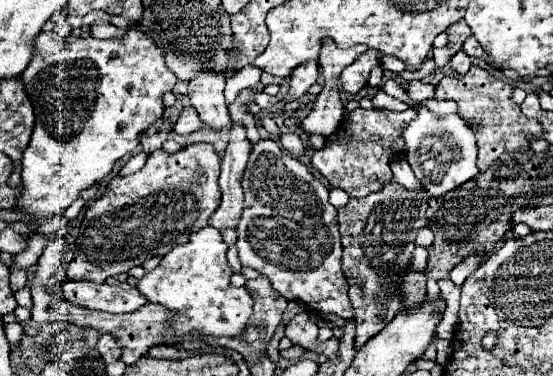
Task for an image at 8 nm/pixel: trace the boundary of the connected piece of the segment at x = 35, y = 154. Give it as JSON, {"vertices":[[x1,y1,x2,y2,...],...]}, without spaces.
{"vertices":[[129,29,123,35,123,39,95,39,95,37,73,37,73,35,63,39,63,37,57,37,55,33,41,31,37,35,37,39,35,39,35,55,33,55,31,63,27,65,27,69,23,71,21,79,23,79,23,85,25,85,25,91,27,91,29,99,33,103,33,109,35,109,35,129,33,129,31,143,23,153,23,171,21,171,23,191,21,191,17,209,23,209,23,211,35,215,37,217,35,223,39,223,43,217,55,217,59,213,65,213,65,209,79,197,81,189,87,189,87,187,99,183,103,177,107,177,109,171,113,169,115,161,119,161,121,157,125,157,127,153,131,153,139,145,139,135,143,131,147,131,147,127,151,127,155,123,155,119,163,117,165,105,163,105,161,95,165,91,171,91,175,87,175,81,177,81,177,77,165,67,163,51,157,49,155,41,151,37,147,37,147,33,143,33,139,29]]}

